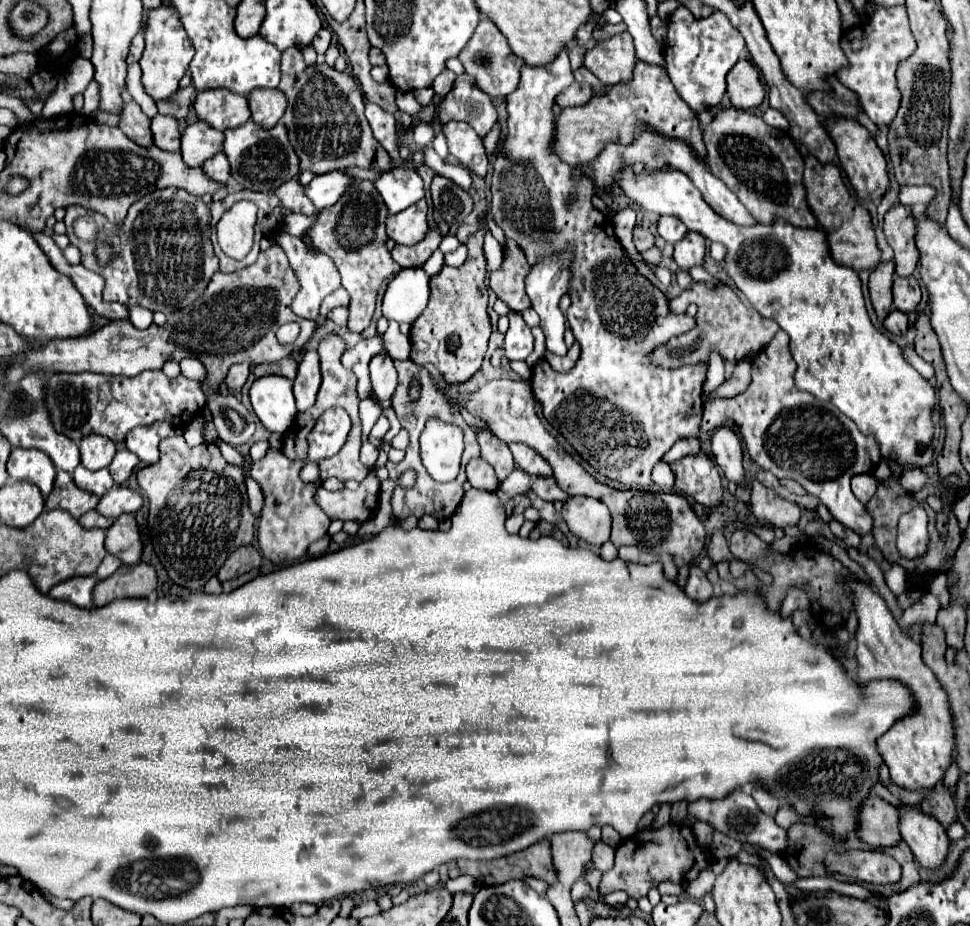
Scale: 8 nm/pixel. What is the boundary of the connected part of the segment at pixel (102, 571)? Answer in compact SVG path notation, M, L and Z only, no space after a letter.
M108 554L108 556L100 562L100 566L98 566L98 570L96 570L96 576L98 576L100 580L104 580L104 578L112 576L120 566L122 566L122 562L120 562L116 556Z

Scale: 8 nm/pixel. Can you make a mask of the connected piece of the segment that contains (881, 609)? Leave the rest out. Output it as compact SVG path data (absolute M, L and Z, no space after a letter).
M856 576L842 578L842 584L848 586L852 596L852 610L858 616L856 628L856 660L858 660L858 676L856 682L860 686L872 680L898 680L914 696L914 712L900 718L886 734L876 740L876 748L882 760L890 768L890 778L894 784L916 790L916 788L934 788L942 778L946 768L952 762L954 752L954 732L952 718L946 700L946 692L938 684L932 670L922 662L922 648L918 642L908 638L892 612L888 610L884 598L866 582Z

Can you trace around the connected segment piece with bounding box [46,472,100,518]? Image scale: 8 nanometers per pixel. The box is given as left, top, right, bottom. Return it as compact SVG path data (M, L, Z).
M58 472L56 480L54 480L54 488L50 492L50 496L46 498L46 510L66 510L68 514L72 514L74 518L80 518L82 514L86 514L88 510L94 510L98 506L98 496L78 488L72 480L72 474L68 472Z

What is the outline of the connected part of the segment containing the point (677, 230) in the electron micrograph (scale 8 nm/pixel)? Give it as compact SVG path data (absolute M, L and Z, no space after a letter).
M660 216L660 220L658 220L658 234L666 242L674 244L674 242L682 240L686 236L686 232L688 232L688 228L684 224L680 224L680 220L676 220L676 216Z

